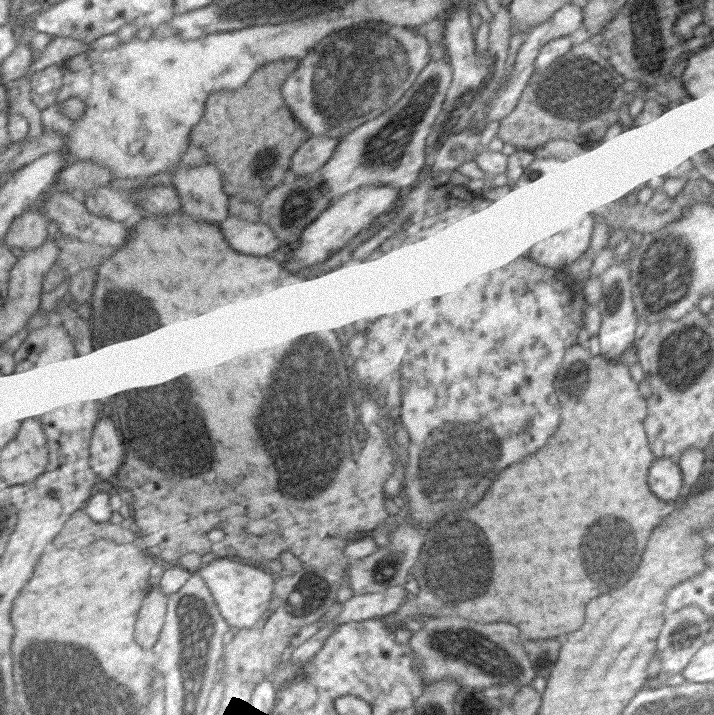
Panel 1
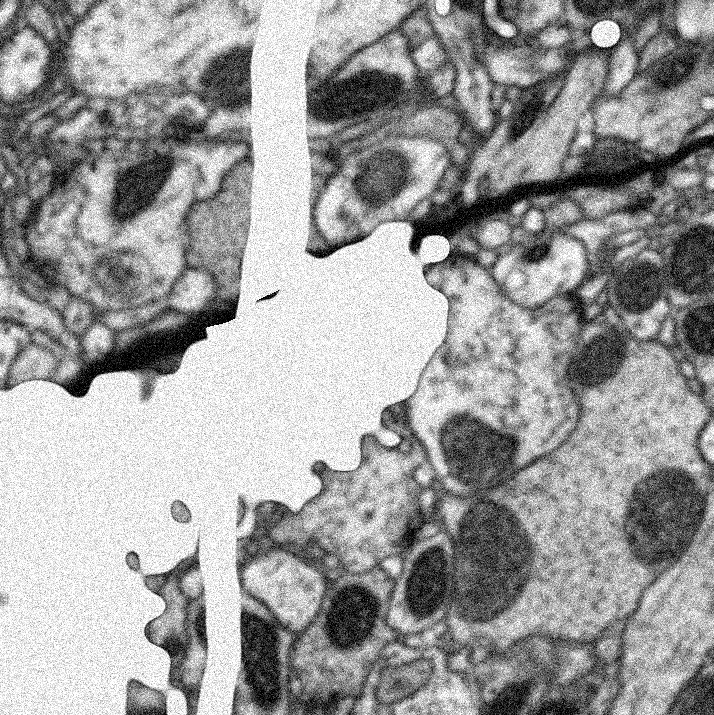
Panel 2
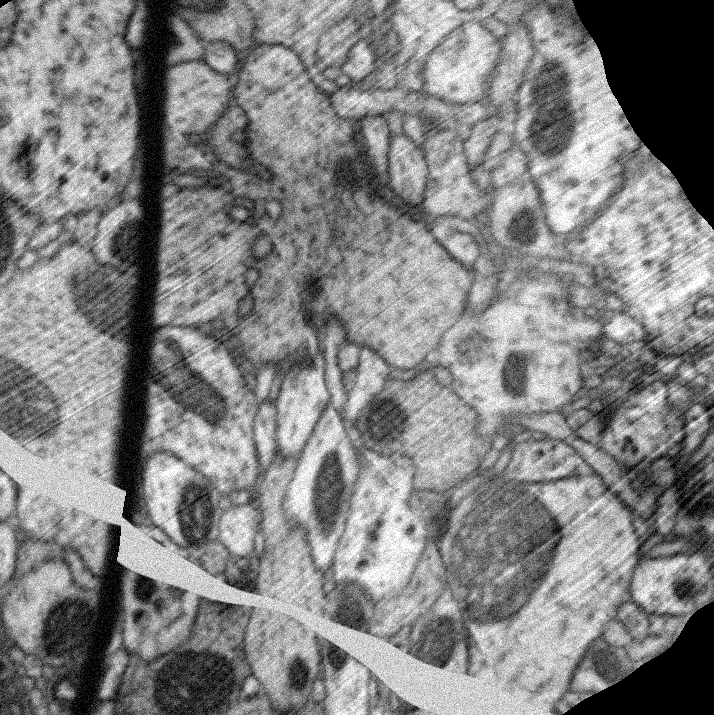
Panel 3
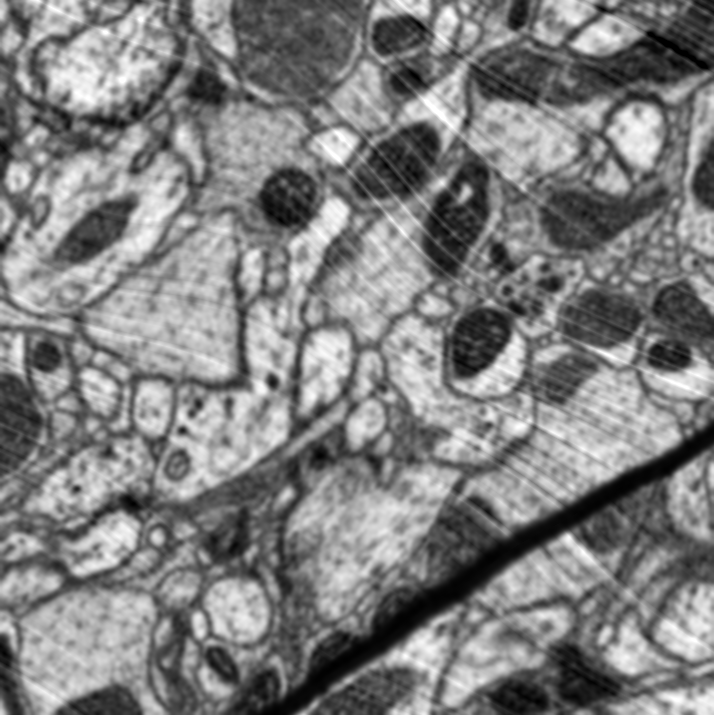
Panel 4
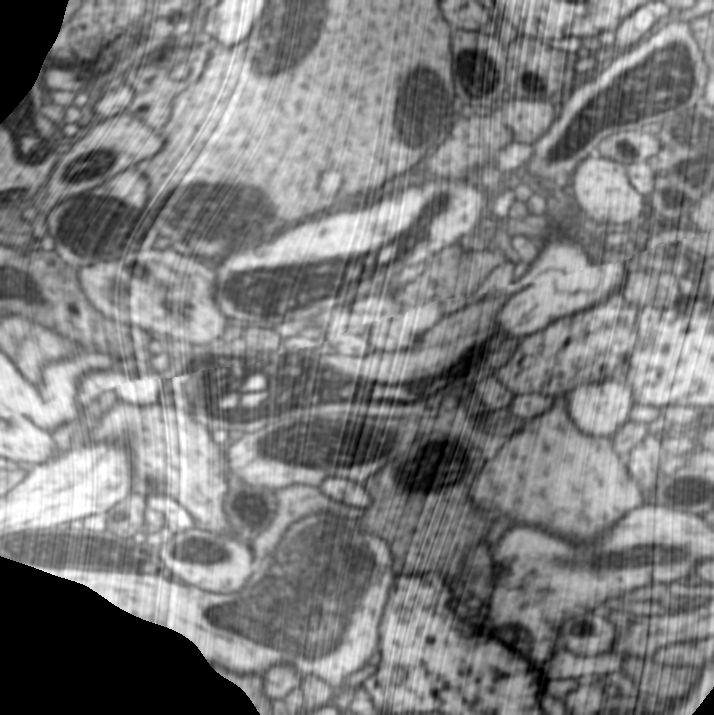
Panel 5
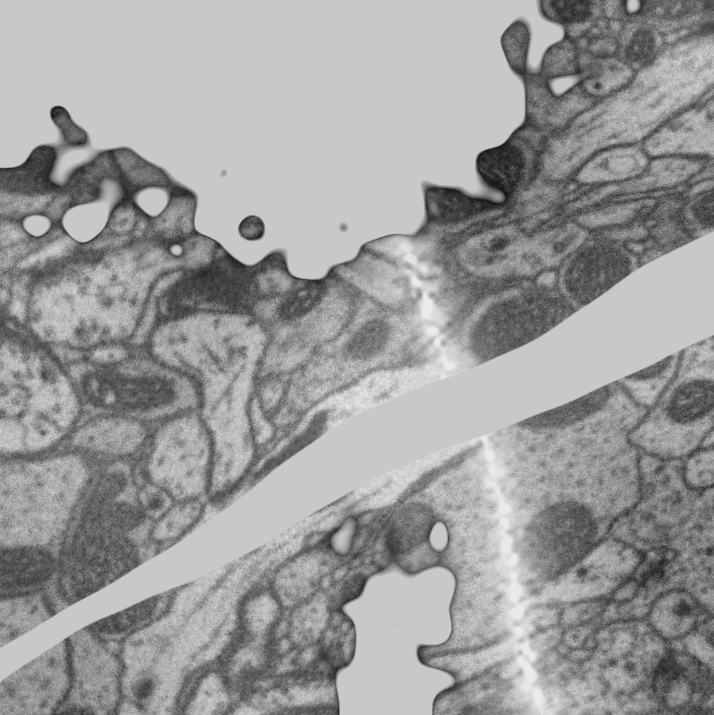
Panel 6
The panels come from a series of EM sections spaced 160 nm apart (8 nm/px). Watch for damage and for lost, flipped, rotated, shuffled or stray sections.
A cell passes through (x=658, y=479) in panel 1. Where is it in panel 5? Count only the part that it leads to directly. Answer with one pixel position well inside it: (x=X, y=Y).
(x=230, y=21)

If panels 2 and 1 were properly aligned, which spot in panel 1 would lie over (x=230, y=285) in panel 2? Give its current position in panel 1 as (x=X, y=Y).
(x=230, y=176)

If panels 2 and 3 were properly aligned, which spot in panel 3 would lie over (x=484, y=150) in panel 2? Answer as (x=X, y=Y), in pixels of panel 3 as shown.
(x=318, y=664)

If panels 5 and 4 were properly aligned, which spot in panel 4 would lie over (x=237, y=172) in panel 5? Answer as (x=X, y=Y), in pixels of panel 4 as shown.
(x=574, y=395)

